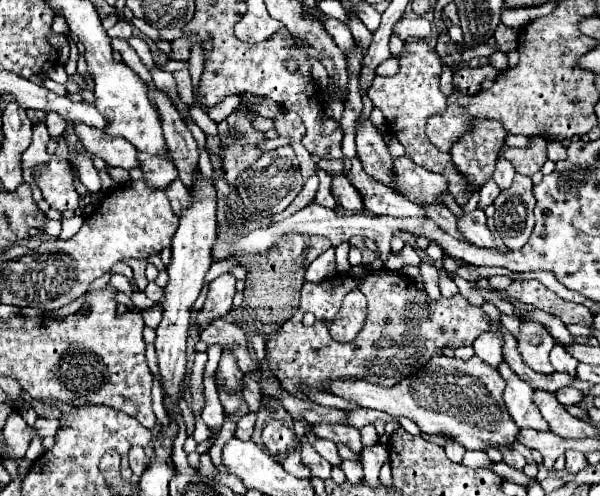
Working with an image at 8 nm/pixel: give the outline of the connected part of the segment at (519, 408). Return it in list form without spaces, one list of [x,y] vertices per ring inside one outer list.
[[[502,363],[498,367],[498,373],[502,375],[502,379],[506,381],[506,389],[504,389],[504,403],[506,409],[512,417],[512,421],[520,427],[520,429],[536,429],[536,431],[550,431],[548,423],[542,419],[538,407],[532,403],[532,395],[534,389],[524,383],[506,363]]]

